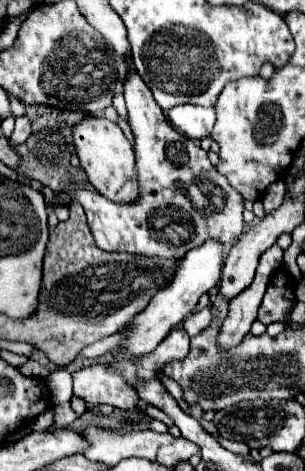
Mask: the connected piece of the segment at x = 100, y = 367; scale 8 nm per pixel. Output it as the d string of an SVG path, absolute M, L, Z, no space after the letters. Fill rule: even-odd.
M91 364L73 372L73 394L89 404L111 404L129 410L139 400L137 392L125 384L121 374L105 364Z

